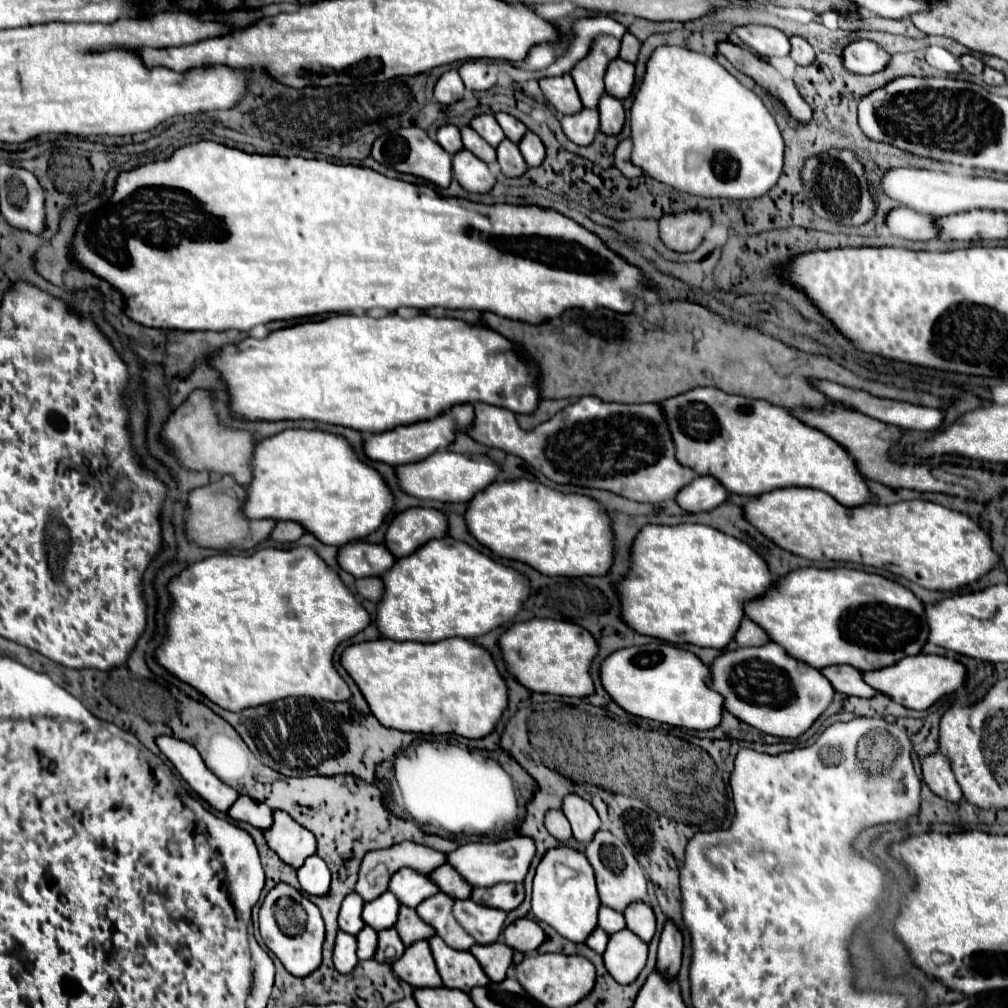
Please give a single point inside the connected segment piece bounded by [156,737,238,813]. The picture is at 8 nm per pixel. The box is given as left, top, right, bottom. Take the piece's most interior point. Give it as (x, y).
(186, 759)

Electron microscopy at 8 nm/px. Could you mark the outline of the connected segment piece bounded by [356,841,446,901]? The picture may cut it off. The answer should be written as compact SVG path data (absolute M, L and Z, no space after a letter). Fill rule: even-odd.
M400 843L400 845L394 845L394 847L388 847L388 849L382 849L382 851L370 851L364 861L362 861L362 867L360 867L360 879L356 883L356 893L364 899L364 901L372 901L376 897L380 897L386 889L388 889L388 883L390 883L390 877L402 869L402 867L412 867L414 871L424 871L424 873L432 873L436 867L444 865L446 863L446 855L440 853L440 851L434 851L426 845L418 845L418 843Z

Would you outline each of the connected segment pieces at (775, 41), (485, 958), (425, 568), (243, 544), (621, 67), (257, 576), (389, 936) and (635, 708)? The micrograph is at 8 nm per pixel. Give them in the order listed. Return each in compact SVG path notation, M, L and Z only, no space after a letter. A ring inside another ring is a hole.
M742 25L734 33L742 39L744 45L754 49L760 57L786 57L790 53L788 37L776 27L764 25Z
M490 943L490 945L472 945L470 953L478 959L484 973L494 981L500 983L508 975L508 967L512 963L512 949L506 943Z
M450 537L432 539L420 551L396 559L380 579L384 583L384 599L376 605L374 623L380 637L392 641L480 637L512 621L530 595L528 581L514 569Z
M224 475L220 481L192 489L188 493L188 503L186 503L186 519L184 519L184 531L186 539L190 543L196 543L198 547L208 547L208 549L240 549L248 551L256 547L262 539L266 539L276 525L276 521L270 519L242 519L240 507L244 503L246 491L240 487L230 475Z
M616 57L604 75L604 83L610 95L618 99L628 97L634 85L634 63L624 63L624 59Z
M296 547L296 549L262 549L254 555L214 555L208 559L202 559L198 563L188 565L184 571L174 575L170 583L166 585L170 593L170 607L166 611L164 623L166 623L166 637L162 645L156 647L154 659L158 665L162 665L170 675L174 675L178 681L192 685L198 693L208 697L212 703L216 703L222 709L228 711L242 711L246 707L256 707L264 703L274 703L278 699L286 697L314 697L314 699L326 699L326 701L348 701L350 689L344 683L344 679L336 673L332 667L332 653L340 645L340 641L350 639L358 631L362 631L370 623L368 611L356 601L356 597L350 593L350 589L340 581L336 571L332 571L310 547Z
M392 927L392 929L384 929L384 931L378 933L378 953L376 953L376 959L386 959L384 951L386 951L388 947L394 947L394 951L396 951L394 959L402 957L402 953L404 953L404 949L406 949L404 943L402 943L402 939L400 939L400 935L398 935L398 931L396 931L394 927Z
M666 641L626 647L624 651L614 651L600 663L604 691L626 713L696 731L714 729L720 723L724 709L722 695L708 689L704 677L708 677L708 665L690 651L678 649Z

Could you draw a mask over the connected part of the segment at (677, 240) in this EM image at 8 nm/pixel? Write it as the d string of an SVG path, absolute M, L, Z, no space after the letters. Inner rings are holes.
M688 211L680 215L664 215L658 221L658 225L660 225L660 239L668 249L688 253L700 245L704 233L712 225L712 219L708 213Z

